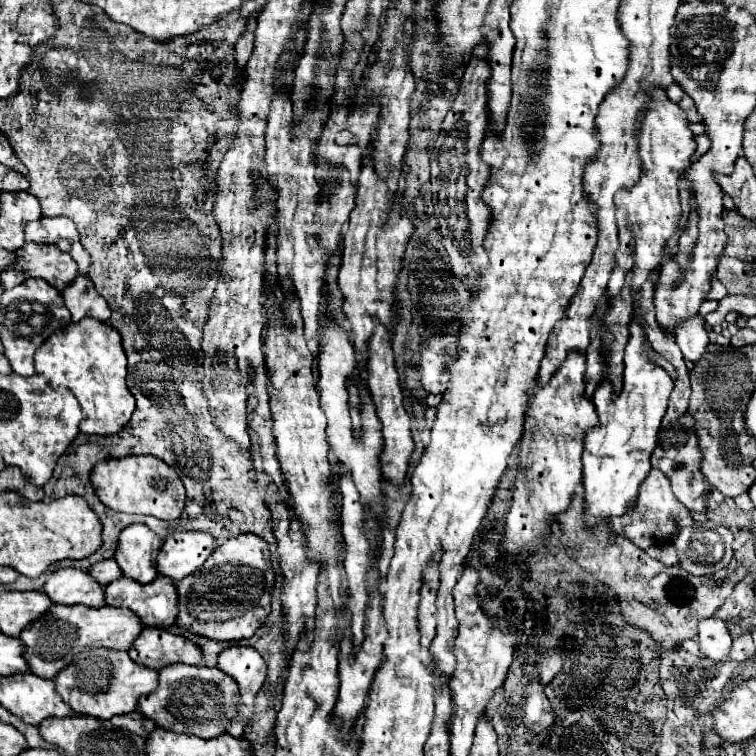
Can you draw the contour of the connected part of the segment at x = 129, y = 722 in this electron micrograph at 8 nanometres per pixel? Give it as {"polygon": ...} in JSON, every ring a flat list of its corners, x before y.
{"polygon":[[131,711,131,713,125,713,125,715,115,715,115,717,111,717,111,723,115,727,123,727,123,729,129,729,131,733,135,733,135,735,141,735,143,739,155,729,155,723,151,723,151,719,147,719,139,711]]}

